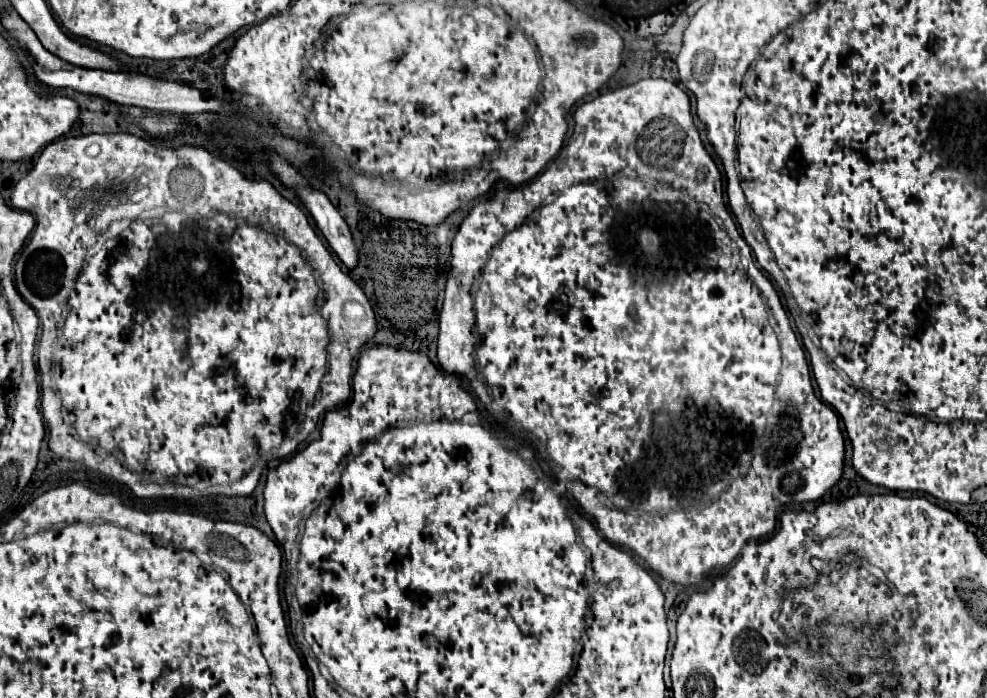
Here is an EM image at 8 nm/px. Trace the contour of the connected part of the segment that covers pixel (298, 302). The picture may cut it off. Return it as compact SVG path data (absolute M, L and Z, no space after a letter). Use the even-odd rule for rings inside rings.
M126 132L88 134L88 136L78 136L78 138L62 138L62 140L48 144L42 150L42 154L38 156L34 168L16 184L16 188L12 192L12 206L18 210L28 210L36 220L36 228L32 232L32 238L22 248L18 260L16 260L14 278L16 278L18 292L36 310L40 324L42 324L37 363L42 385L40 386L41 410L48 422L48 428L50 428L48 446L56 456L62 456L66 460L76 460L76 462L82 460L82 464L86 464L88 468L94 468L102 474L110 474L118 482L128 484L132 488L132 492L140 498L150 498L150 496L152 498L156 498L156 496L194 498L194 496L210 496L210 494L248 496L256 488L260 472L262 472L260 460L252 468L252 460L256 460L256 456L260 456L260 452L268 452L272 458L288 456L290 452L286 452L286 450L290 450L290 448L280 446L282 442L283 444L300 444L316 428L320 414L346 404L346 400L350 396L350 368L352 368L358 352L362 350L362 346L376 334L374 312L372 312L362 288L350 276L346 276L340 270L340 266L332 260L332 256L326 250L326 246L322 244L322 240L316 236L316 232L308 224L304 212L298 206L294 206L292 202L284 200L274 190L274 186L268 184L266 180L262 180L262 182L248 180L244 174L240 174L236 168L232 168L224 158L212 154L206 148L194 148L188 144L174 148L174 146L156 144L156 142L126 134ZM252 224L256 224L256 226L270 224L272 232L278 230L284 236L272 234L264 228L254 228ZM104 226L110 227L105 233L100 234L100 232L104 232ZM324 348L328 354L328 370L326 370ZM306 404L312 404L312 406L306 408L306 418L298 426L298 432L294 436L286 436L290 418L296 418L298 410ZM66 414L70 414L72 424L68 422ZM112 454L124 456L124 462L128 466L124 466L118 458L112 458ZM138 472L148 472L148 476L156 476L156 480L166 480L166 482L148 482L148 478L144 478ZM184 476L212 476L212 480L184 480Z

